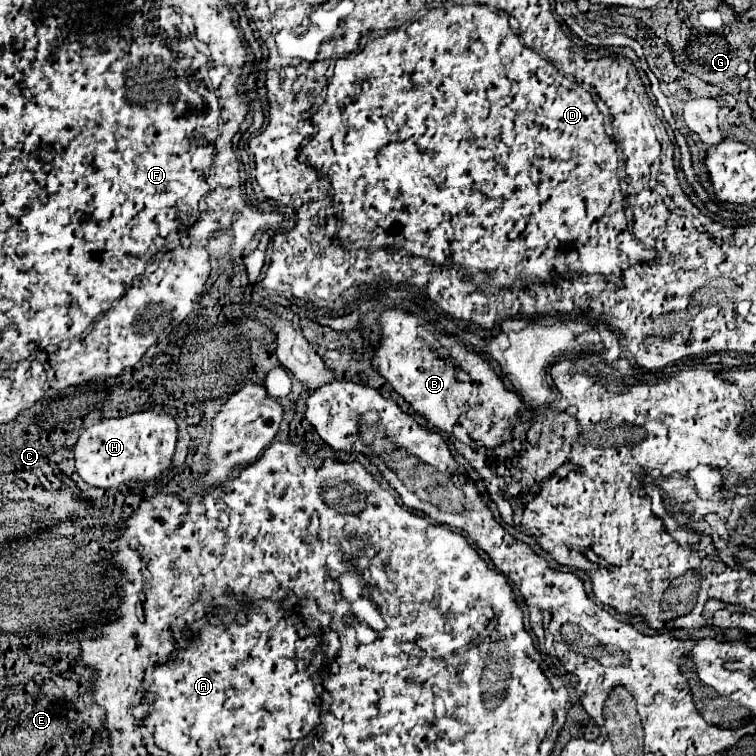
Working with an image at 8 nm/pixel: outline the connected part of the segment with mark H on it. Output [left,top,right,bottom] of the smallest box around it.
[74,412,178,488]

